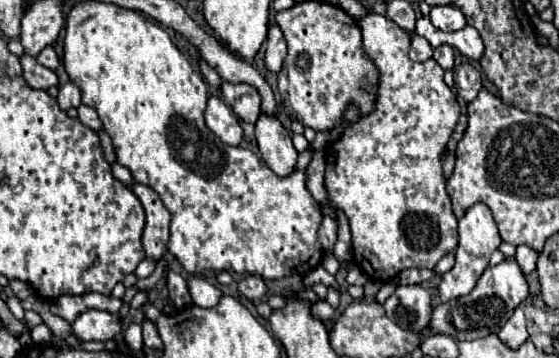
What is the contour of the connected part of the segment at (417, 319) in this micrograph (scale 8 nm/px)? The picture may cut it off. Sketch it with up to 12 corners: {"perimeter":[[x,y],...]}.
{"perimeter":[[398,286],[384,308],[404,330],[432,320],[424,286]]}

